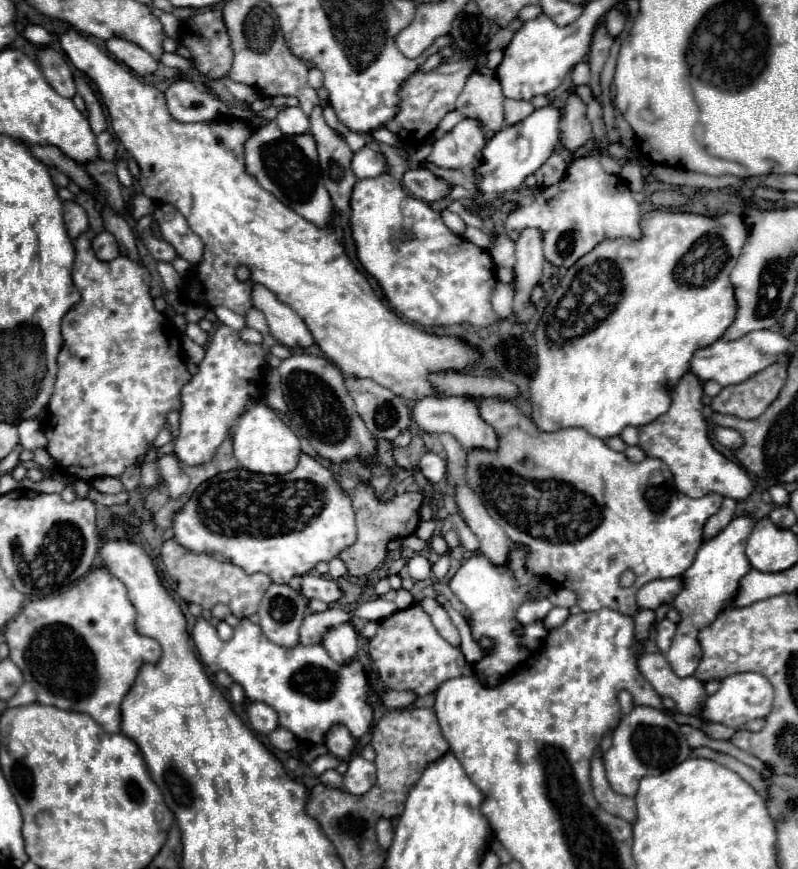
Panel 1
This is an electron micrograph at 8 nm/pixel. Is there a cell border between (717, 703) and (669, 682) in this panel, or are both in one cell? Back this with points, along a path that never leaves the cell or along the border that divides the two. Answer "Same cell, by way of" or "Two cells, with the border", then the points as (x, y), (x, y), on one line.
Two cells, with the border (701, 718), (700, 714), (702, 713), (702, 708), (704, 707), (704, 704), (706, 703), (706, 700), (709, 697)

